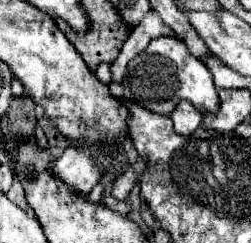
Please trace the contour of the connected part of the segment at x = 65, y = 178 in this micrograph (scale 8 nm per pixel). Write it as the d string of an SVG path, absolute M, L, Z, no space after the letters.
M68 147L54 163L50 173L76 191L78 197L90 193L90 189L100 181L98 165L82 151Z

